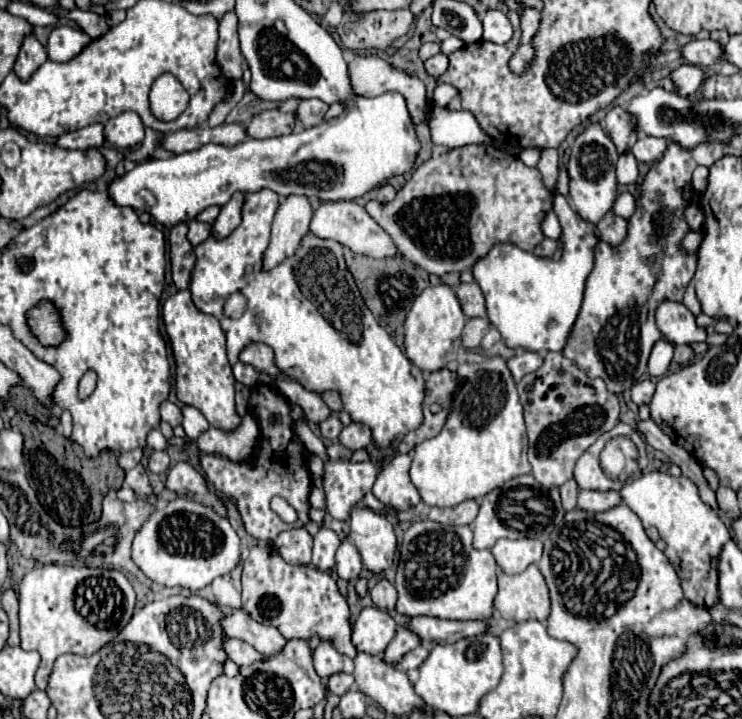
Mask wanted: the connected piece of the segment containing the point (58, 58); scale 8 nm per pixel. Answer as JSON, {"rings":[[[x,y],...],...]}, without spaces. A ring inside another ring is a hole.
{"rings":[[[70,26],[54,28],[48,38],[48,58],[60,64],[68,62],[72,60],[72,56],[78,56],[90,42],[92,38],[82,30],[76,30]]]}

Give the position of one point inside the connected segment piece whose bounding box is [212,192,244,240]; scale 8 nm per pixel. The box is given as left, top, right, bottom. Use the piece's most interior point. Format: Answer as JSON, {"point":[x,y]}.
{"point":[229,217]}

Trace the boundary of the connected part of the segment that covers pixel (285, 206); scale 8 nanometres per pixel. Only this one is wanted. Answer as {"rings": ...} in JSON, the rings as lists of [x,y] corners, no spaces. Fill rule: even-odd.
{"rings":[[[288,196],[282,200],[272,222],[272,240],[264,252],[264,270],[276,268],[284,258],[296,254],[300,240],[308,234],[310,220],[312,208],[306,196]]]}

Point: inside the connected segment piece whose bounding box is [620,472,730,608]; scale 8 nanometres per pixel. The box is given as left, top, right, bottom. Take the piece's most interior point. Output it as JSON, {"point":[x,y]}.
{"point":[694,534]}

